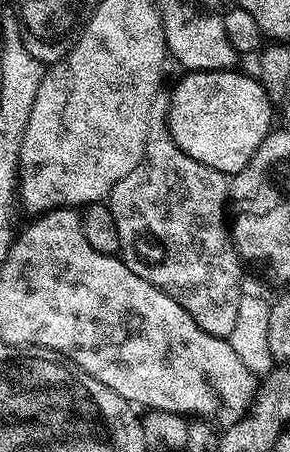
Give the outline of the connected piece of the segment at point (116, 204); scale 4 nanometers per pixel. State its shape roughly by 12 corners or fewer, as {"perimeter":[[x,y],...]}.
{"perimeter":[[153,103],[109,198],[121,260],[201,331],[237,327],[229,181]]}

